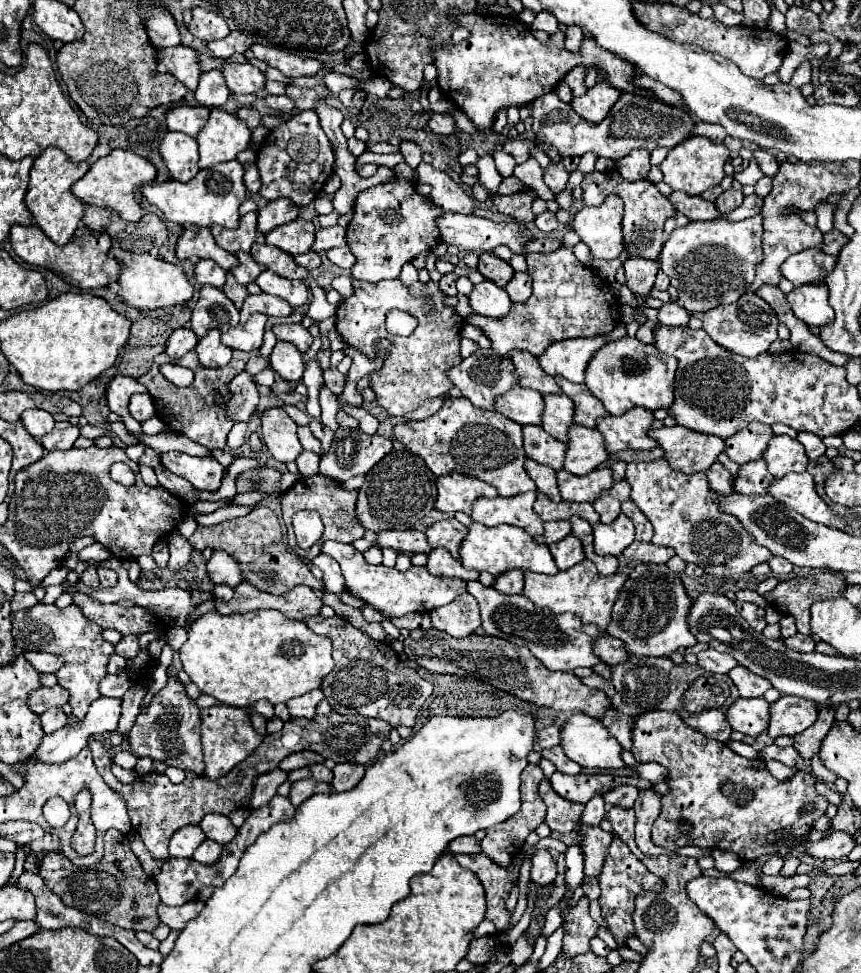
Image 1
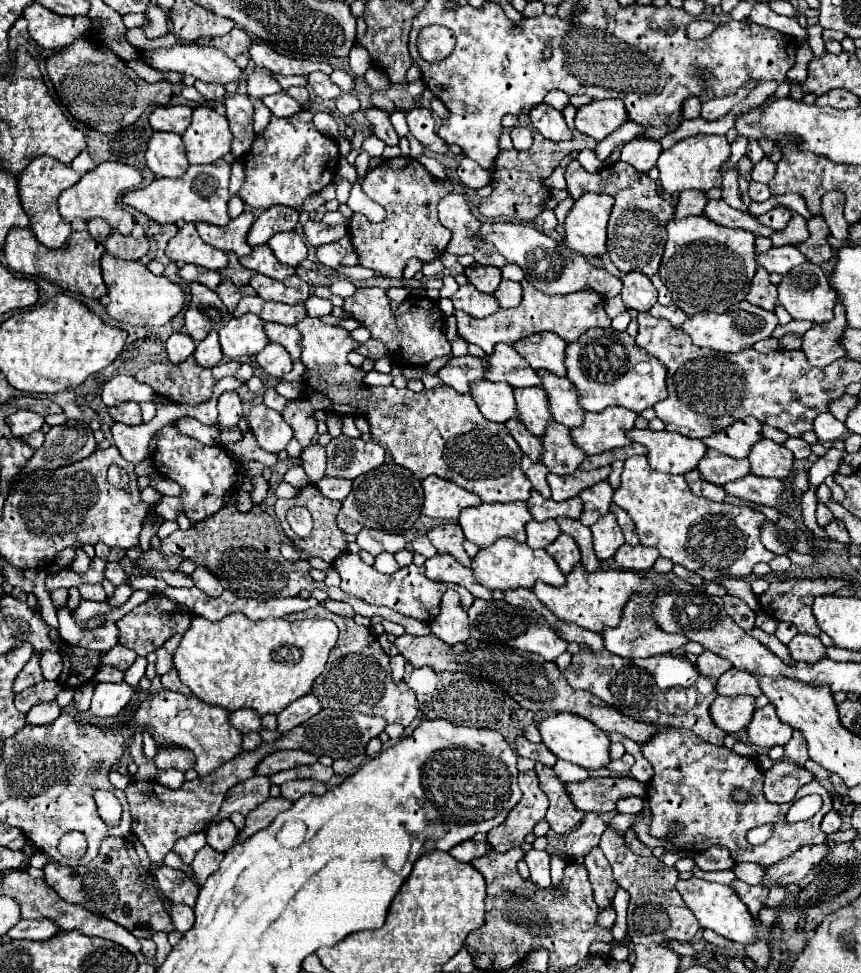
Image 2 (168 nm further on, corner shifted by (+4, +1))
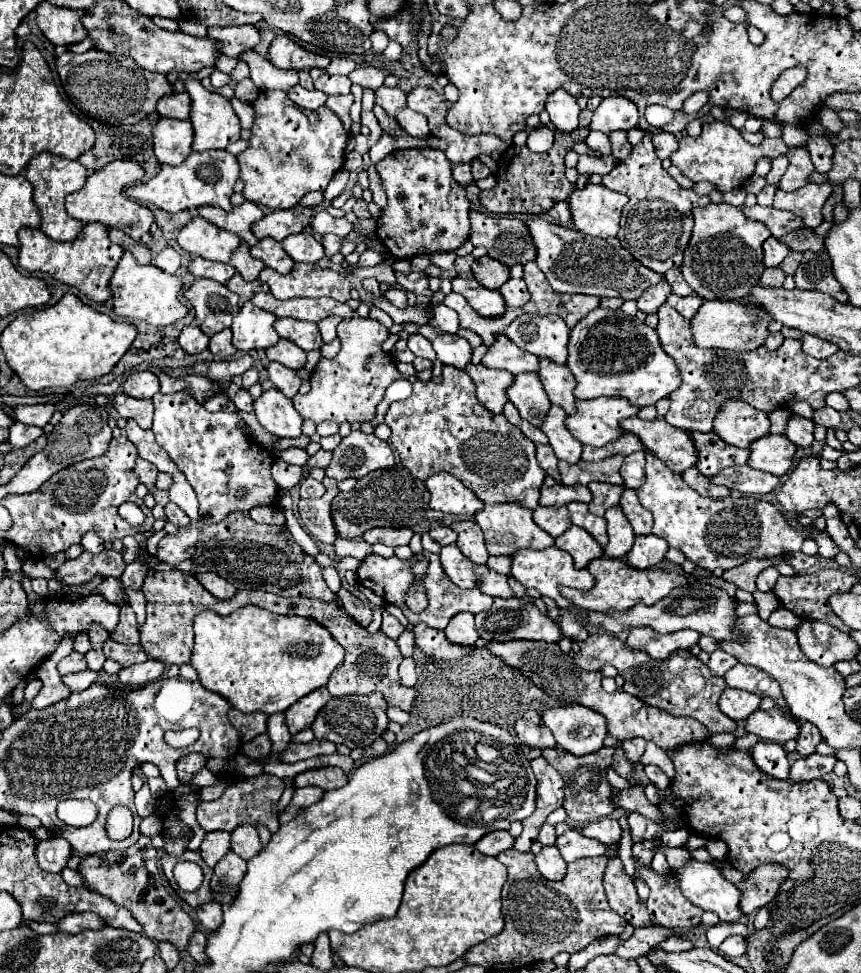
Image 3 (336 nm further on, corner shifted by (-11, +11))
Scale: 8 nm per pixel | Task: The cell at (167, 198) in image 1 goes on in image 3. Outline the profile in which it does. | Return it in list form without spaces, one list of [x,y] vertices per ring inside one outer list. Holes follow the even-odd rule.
[[[204,151],[204,153],[192,153],[182,165],[178,167],[168,167],[162,165],[158,175],[154,175],[146,183],[138,183],[126,191],[126,195],[138,203],[150,203],[156,205],[158,209],[164,209],[168,213],[178,213],[184,209],[192,207],[202,207],[202,205],[214,205],[224,211],[232,211],[230,197],[234,193],[234,183],[240,175],[240,165],[238,159],[224,151]]]

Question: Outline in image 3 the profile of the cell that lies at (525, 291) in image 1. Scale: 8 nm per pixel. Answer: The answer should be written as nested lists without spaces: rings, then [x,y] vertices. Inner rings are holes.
[[[508,279],[498,291],[502,293],[508,307],[522,307],[524,303],[530,301],[526,281],[522,281],[522,279]]]

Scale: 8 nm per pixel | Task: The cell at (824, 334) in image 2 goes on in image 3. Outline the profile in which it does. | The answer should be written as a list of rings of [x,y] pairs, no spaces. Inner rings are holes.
[[[804,335],[802,337],[802,347],[804,347],[804,353],[816,357],[816,359],[826,359],[830,357],[832,353],[836,353],[836,345],[832,345],[830,341],[824,341],[816,335]]]

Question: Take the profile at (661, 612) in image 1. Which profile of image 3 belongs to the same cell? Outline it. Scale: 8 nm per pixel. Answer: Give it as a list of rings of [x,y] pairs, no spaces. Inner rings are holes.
[[[632,627],[626,637],[626,645],[632,649],[646,651],[654,659],[666,659],[678,649],[690,649],[700,639],[696,631],[676,631],[662,635],[650,627]]]

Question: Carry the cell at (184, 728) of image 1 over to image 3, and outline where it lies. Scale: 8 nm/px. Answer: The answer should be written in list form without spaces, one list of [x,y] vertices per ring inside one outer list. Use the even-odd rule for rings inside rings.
[[[188,753],[184,757],[180,757],[180,761],[176,763],[176,769],[178,769],[178,777],[182,783],[190,781],[190,777],[200,771],[206,763],[206,757],[202,753]]]

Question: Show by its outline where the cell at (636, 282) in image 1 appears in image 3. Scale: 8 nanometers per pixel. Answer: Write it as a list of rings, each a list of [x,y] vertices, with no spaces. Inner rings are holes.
[[[660,281],[660,283],[648,287],[638,299],[638,309],[644,313],[656,313],[656,309],[666,301],[668,293],[670,293],[668,281]]]

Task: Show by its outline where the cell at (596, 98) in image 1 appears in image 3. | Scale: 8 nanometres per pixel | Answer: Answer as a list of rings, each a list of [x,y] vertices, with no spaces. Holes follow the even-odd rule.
[[[616,95],[602,99],[598,109],[594,111],[590,131],[602,131],[602,133],[610,133],[616,129],[630,131],[636,125],[638,125],[638,107],[632,101],[628,101],[628,97]]]

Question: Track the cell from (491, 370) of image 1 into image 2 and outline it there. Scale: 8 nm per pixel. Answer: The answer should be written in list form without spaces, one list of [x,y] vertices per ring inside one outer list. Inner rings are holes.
[[[471,355],[451,357],[439,371],[439,379],[459,393],[469,393],[469,383],[485,377],[485,361]]]

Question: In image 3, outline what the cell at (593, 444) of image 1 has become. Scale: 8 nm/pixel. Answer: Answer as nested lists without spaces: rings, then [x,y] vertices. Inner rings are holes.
[[[552,405],[548,411],[548,417],[540,429],[546,433],[550,447],[554,449],[554,455],[558,459],[562,459],[566,463],[578,463],[580,455],[582,455],[582,443],[564,425],[566,417],[568,415],[564,413],[564,409],[560,409],[558,405]]]

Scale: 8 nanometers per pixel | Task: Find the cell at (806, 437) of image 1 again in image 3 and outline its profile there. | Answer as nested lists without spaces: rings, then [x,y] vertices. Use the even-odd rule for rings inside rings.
[[[792,415],[786,427],[786,437],[796,447],[810,447],[814,443],[814,421]]]

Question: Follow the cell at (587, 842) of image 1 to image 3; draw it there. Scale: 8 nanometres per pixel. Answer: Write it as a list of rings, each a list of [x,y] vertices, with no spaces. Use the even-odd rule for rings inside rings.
[[[612,857],[608,861],[606,873],[604,873],[604,889],[608,895],[610,907],[620,917],[624,917],[630,925],[634,925],[634,927],[652,925],[644,903],[640,903],[640,899],[636,895],[636,887],[632,883],[632,879],[624,873],[624,865],[622,865],[620,857]]]

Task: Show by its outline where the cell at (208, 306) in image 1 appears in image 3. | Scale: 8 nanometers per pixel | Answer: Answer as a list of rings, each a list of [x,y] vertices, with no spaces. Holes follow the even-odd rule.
[[[196,279],[184,297],[194,307],[198,325],[208,337],[230,327],[240,309],[236,293],[212,279]]]

